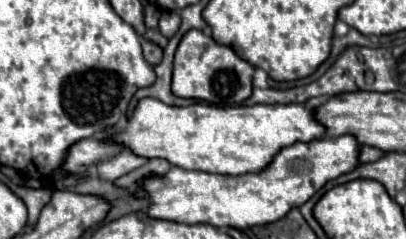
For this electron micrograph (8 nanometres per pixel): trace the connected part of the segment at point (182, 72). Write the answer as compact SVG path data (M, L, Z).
M190 29L174 55L174 77L172 77L172 93L178 97L186 97L186 99L202 99L202 101L210 101L216 105L228 105L228 101L232 103L242 103L244 99L250 97L252 93L252 75L254 75L254 67L248 61L242 61L240 57L236 57L236 53L226 47L226 45L218 45L212 37L204 35L198 29Z

